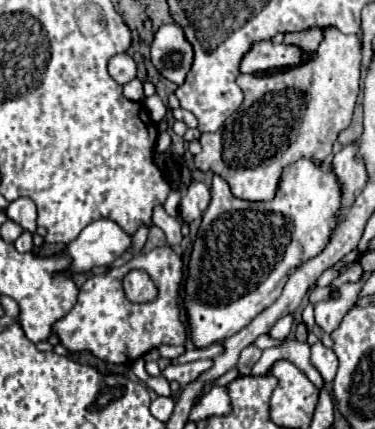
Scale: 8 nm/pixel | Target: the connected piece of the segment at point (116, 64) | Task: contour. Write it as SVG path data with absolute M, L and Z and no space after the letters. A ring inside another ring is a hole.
M117 54L109 60L109 74L115 82L119 82L121 86L131 82L137 76L137 68L135 62L129 54Z

